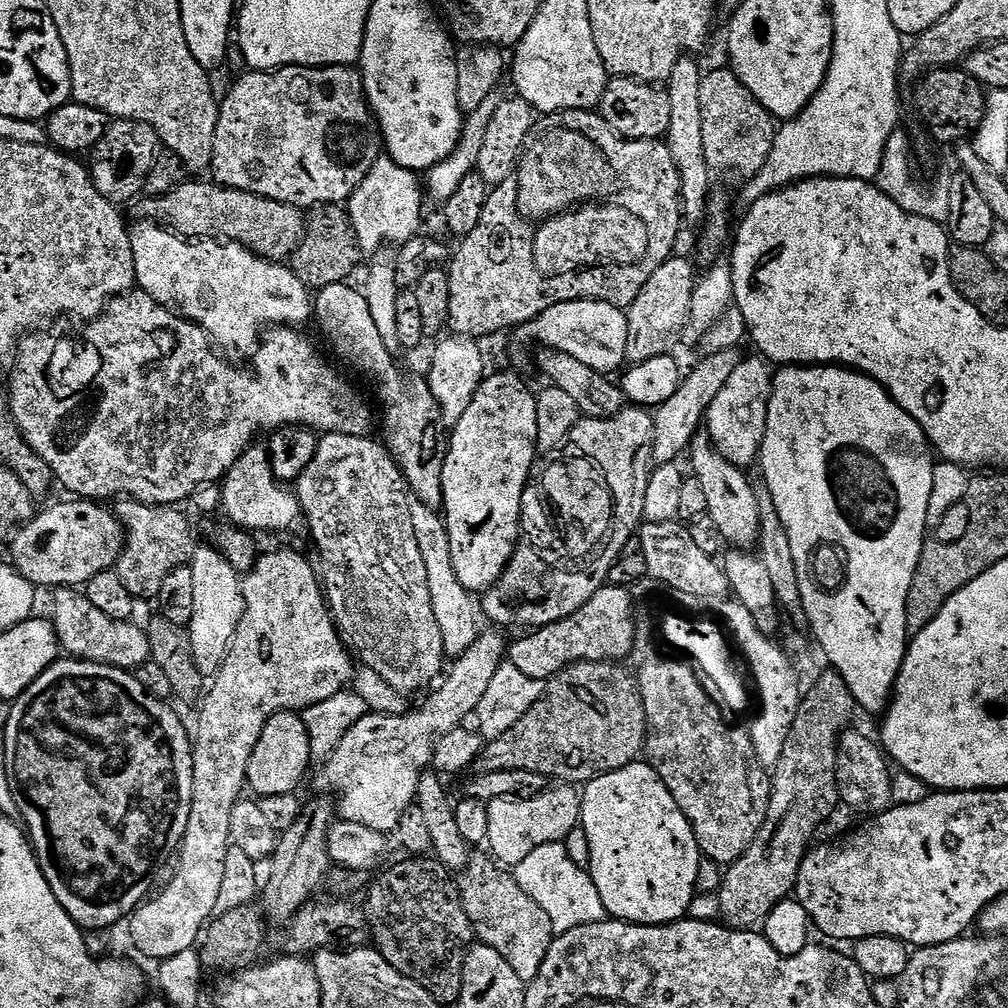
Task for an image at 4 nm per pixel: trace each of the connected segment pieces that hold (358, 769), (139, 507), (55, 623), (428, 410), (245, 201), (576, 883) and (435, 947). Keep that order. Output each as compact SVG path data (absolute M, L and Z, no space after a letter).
M481 631L474 646L451 661L446 675L439 681L440 688L416 712L409 710L402 715L369 712L358 720L333 754L323 761L316 776L320 789L336 794L339 817L362 822L370 830L395 833L402 811L415 801L421 775L431 765L435 742L475 713L482 694L486 694L486 686L490 686L490 678L494 678L505 660L506 640L504 644L498 633Z
M120 498L115 501L116 519L124 525L124 549L120 559L116 561L115 572L126 582L126 590L130 590L133 598L141 601L159 597L162 582L166 582L166 574L175 568L185 567L196 553L197 541L192 541L192 528L188 520L176 506L162 504L143 504L140 500Z
M60 590L55 593L56 605L52 608L50 623L56 629L56 637L60 640L60 647L69 657L81 660L95 660L98 664L113 664L116 668L125 670L136 670L139 664L149 663L152 651L148 641L147 631L140 628L132 620L115 620L106 618L98 606L94 606L80 590Z
M334 283L317 291L313 301L313 317L327 342L332 346L337 356L348 362L352 367L370 376L378 384L378 394L386 410L384 412L385 447L393 456L404 475L409 491L413 497L426 505L438 508L444 502L444 487L442 486L442 470L445 468L445 454L448 452L448 434L446 425L441 418L441 410L437 400L429 388L427 379L423 376L408 376L397 366L393 349L386 346L371 317L369 303L366 302L363 291L350 287L349 283Z
M185 182L159 197L155 204L157 214L165 220L161 221L185 238L225 236L225 241L239 242L261 258L284 258L296 251L304 236L306 216L295 204L271 200L237 188L226 188L219 182L211 183Z
M563 843L538 846L514 868L514 875L518 886L522 886L522 890L526 890L526 894L534 898L534 902L538 902L542 910L546 910L553 933L569 932L583 924L593 924L605 919L602 898L598 898L598 890L591 876L581 865L572 861Z
M435 858L404 859L389 872L382 873L368 888L366 911L371 943L394 970L418 982L440 1005L455 1005L462 990L464 959L474 943L472 923L460 901L457 881L445 864Z

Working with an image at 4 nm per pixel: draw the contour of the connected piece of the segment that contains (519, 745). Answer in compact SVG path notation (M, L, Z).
M582 660L569 664L547 681L544 699L534 702L518 722L502 738L494 738L485 743L477 757L474 768L482 772L513 772L522 770L530 774L542 774L549 778L557 776L560 782L573 786L583 786L596 776L605 776L627 764L645 751L648 734L648 719L640 693L640 681L619 663L607 660Z

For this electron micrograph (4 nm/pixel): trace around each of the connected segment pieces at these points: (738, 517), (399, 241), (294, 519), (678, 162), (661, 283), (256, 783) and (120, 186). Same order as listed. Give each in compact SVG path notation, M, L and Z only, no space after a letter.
M715 450L694 453L690 472L698 478L698 482L702 482L708 513L718 525L721 541L733 540L732 544L736 546L748 546L756 542L759 538L758 498L754 484L748 481L749 473L725 460Z
M391 158L376 160L370 174L366 174L366 178L356 187L352 197L346 201L346 211L352 229L356 231L361 253L368 254L384 242L401 246L412 236L417 235L421 231L423 199L425 200L422 195L422 180L417 173L410 168L398 166Z
M249 446L222 480L222 512L239 529L292 528L302 520L300 499L291 487L285 486L272 473L269 453L262 447Z
M682 54L666 76L668 79L666 91L670 102L670 126L664 141L680 176L683 217L687 223L689 221L698 226L703 223L704 217L707 215L707 205L711 195L709 188L712 170L705 158L705 146L702 141L701 98L699 97L702 70L688 56L691 55Z
M671 256L650 276L638 298L626 310L627 354L629 363L640 363L650 358L669 355L681 341L696 285L693 266L684 258Z
M277 710L267 722L262 725L256 736L256 745L252 747L246 784L257 792L257 797L270 795L290 795L297 791L308 772L308 763L313 763L311 754L311 738L307 727L299 715L292 712Z
M113 119L106 134L102 134L102 138L98 138L98 142L90 150L90 171L96 189L112 204L125 206L124 204L130 203L136 195L143 193L147 176L155 166L161 148L160 135L154 130L154 126L141 120Z

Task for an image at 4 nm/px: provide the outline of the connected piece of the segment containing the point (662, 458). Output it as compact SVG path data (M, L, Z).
M731 347L724 352L705 355L700 361L701 364L692 373L685 375L681 379L678 390L666 402L659 405L654 412L654 423L652 426L652 461L653 465L671 464L677 459L675 457L692 440L692 435L696 432L696 427L701 427L702 417L707 413L708 405L726 386L726 378L734 372L742 359L741 353L736 353L737 349Z

